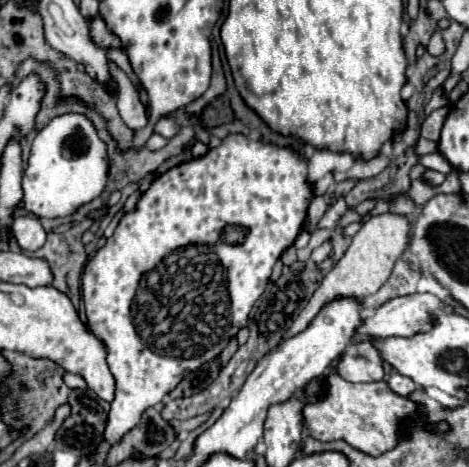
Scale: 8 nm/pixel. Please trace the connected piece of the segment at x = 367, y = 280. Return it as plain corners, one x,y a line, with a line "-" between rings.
380,214
370,218
360,230
358,234
352,238
350,248
346,250
346,254
336,262
336,266
324,276
324,280
320,282
318,290
312,294
308,306
298,314
298,318
294,320
294,324
284,332
282,340
296,336
298,332
306,330
310,320
314,320
314,316
330,302
334,300
334,296
354,296
356,300
362,300
368,294
374,294
390,276
396,260
402,256
402,252
406,250
406,240
408,240
408,220
400,214

